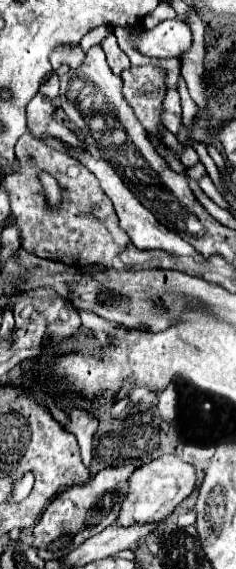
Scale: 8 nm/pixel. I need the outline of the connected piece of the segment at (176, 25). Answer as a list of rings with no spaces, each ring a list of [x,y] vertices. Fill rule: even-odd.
[[[161,21],[153,29],[147,29],[143,23],[129,27],[131,45],[147,57],[181,57],[191,45],[189,27],[179,21]]]

